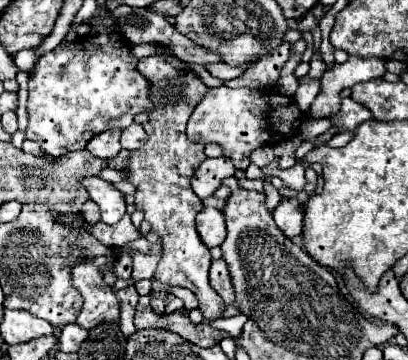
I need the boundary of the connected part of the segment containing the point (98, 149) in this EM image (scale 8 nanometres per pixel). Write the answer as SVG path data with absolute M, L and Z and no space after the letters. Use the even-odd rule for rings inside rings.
M114 128L114 130L106 130L106 132L100 132L96 136L92 136L92 140L86 144L86 150L98 158L114 158L122 146L120 146L120 130Z

